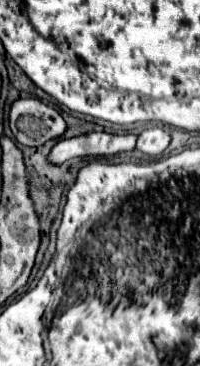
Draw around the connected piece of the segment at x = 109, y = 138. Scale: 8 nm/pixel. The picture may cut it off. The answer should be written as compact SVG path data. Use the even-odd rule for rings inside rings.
M87 133L81 137L61 139L53 147L49 161L61 165L73 157L109 157L121 151L133 151L137 135L113 135L113 133Z

